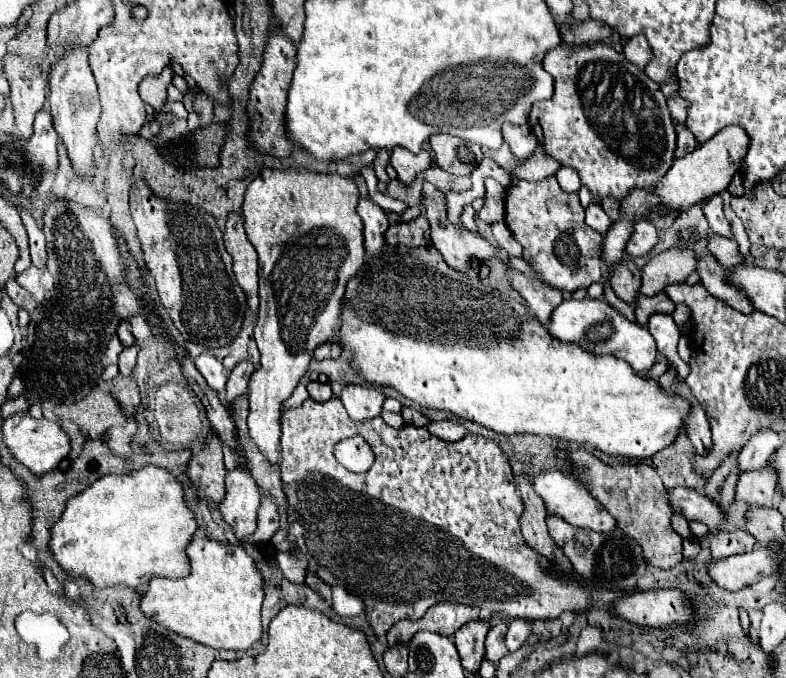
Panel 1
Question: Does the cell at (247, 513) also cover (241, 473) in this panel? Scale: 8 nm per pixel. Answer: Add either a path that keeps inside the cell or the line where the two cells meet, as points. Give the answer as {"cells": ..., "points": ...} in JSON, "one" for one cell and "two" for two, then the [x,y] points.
{"cells":"one","points":[[249,493]]}

